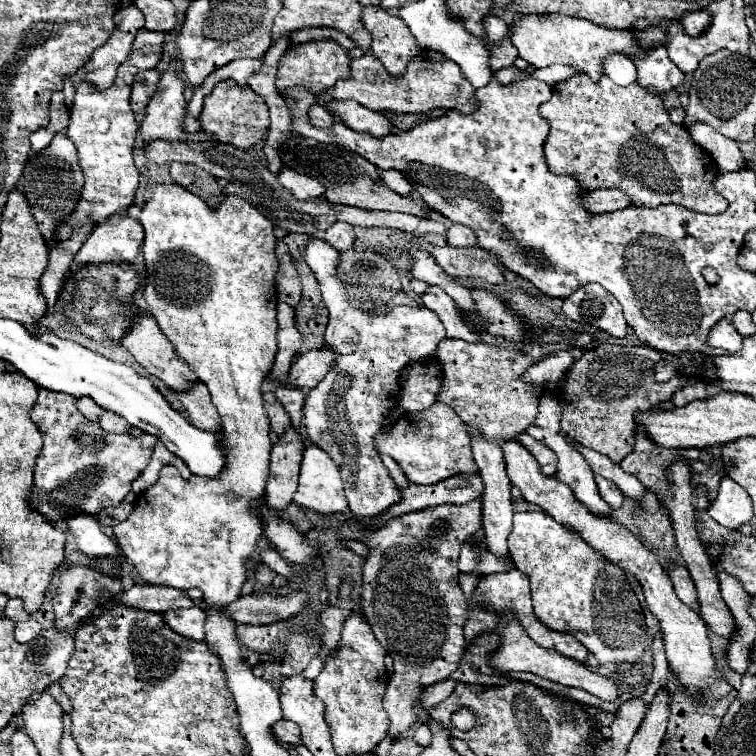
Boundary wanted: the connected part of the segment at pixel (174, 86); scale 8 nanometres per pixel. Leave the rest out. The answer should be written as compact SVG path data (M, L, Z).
M169 68L161 80L155 96L147 106L147 114L139 128L143 142L153 140L185 140L209 141L216 140L215 136L197 132L190 134L183 130L187 114L187 100L185 100L185 84L181 82L175 68Z

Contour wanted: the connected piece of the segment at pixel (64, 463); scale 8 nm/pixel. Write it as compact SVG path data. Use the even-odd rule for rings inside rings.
M41 388L31 410L31 420L43 434L43 448L35 460L29 506L51 524L65 522L77 514L95 516L101 508L121 504L131 490L131 482L149 464L157 442L149 434L107 434L99 422L87 420L75 404L73 396Z

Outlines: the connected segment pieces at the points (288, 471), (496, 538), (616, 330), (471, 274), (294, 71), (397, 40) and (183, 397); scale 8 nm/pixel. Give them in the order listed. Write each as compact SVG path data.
M287 428L287 432L279 438L279 444L271 450L271 472L265 492L265 504L271 510L285 512L293 504L301 456L303 440L293 428Z
M471 440L471 450L473 458L479 466L479 476L485 486L483 494L483 548L491 552L497 558L509 558L507 550L507 536L511 532L511 522L513 522L513 508L511 508L511 484L509 476L505 472L505 460L501 460L501 448L495 444L487 444L483 440Z
M599 284L581 286L577 292L567 296L563 300L563 312L573 322L593 326L609 336L627 336L627 322L623 318L621 304Z
M433 248L433 258L437 264L453 278L463 278L463 280L473 280L473 284L503 284L503 272L497 264L497 258L479 248Z
M313 40L307 44L293 46L285 52L281 58L279 70L277 70L277 90L283 92L291 86L305 86L311 92L319 92L323 88L331 88L339 78L349 78L349 54L343 50L337 42L331 40Z
M367 6L361 18L373 38L369 52L383 62L391 76L401 76L409 60L419 52L419 44L407 24L381 6Z
M197 380L197 384L191 384L189 390L173 392L177 400L181 402L181 410L185 416L201 430L211 430L217 434L219 430L219 414L211 402L209 390L203 382Z

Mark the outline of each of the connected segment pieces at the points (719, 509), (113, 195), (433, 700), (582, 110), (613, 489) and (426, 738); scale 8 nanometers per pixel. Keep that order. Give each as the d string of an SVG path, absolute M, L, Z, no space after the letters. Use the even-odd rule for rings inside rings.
M729 476L721 478L719 494L707 512L715 522L729 530L737 530L741 524L749 523L754 516L749 494Z
M141 28L133 40L133 50L143 52L143 58L127 58L119 66L115 84L111 88L97 90L93 88L93 84L81 82L75 90L75 102L71 108L71 124L67 128L67 134L77 146L79 164L85 172L85 186L81 190L81 200L77 204L77 210L73 212L73 218L69 218L67 224L57 230L57 240L73 236L73 232L77 232L77 228L81 228L81 224L85 222L93 222L93 226L99 226L111 216L127 212L135 200L137 188L141 184L141 172L137 170L133 158L137 122L129 106L129 94L135 74L157 66L163 52L163 34Z
M443 680L441 684L431 684L429 688L423 690L423 696L421 696L423 706L425 706L427 710L433 708L435 704L443 702L443 700L453 692L453 688L455 688L455 680Z
M579 74L571 80L553 86L553 96L545 104L541 104L539 114L551 126L545 142L545 160L549 170L559 176L569 174L577 178L581 190L623 190L631 198L631 206L637 208L655 208L671 202L703 214L725 212L727 202L711 188L713 178L719 174L719 168L713 162L711 154L707 154L693 142L687 128L669 120L669 112L663 106L663 98L649 92L649 88L641 88L637 82L627 88L621 88L607 76L601 76L599 82L593 82L589 80L589 76Z
M595 476L595 482L597 482L597 486L599 486L599 494L601 494L601 498L611 506L611 508L621 508L621 504L623 504L623 494L621 494L621 490L613 484L613 482L609 482L609 480L605 480L605 478L601 478L601 476Z
M417 726L417 730L413 732L413 740L415 740L419 746L427 748L427 746L431 744L431 740L433 740L433 732L431 732L427 726Z

